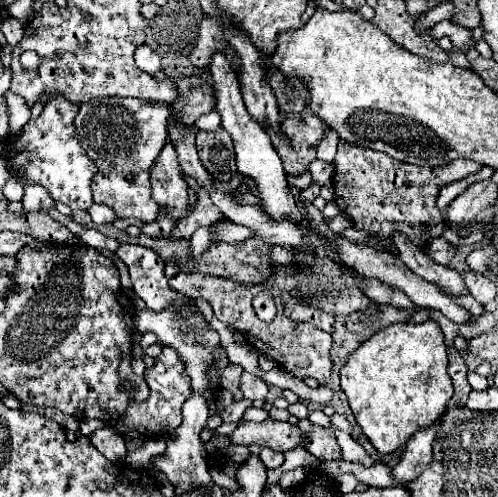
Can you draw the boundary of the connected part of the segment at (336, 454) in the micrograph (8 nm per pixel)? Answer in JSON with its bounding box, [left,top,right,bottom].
[298,420,342,460]

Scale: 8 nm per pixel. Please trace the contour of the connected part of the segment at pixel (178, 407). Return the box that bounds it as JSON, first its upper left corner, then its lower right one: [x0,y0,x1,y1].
[114,346,192,436]

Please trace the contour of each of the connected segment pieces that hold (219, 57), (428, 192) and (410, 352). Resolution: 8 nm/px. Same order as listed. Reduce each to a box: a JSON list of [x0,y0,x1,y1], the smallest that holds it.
[[210,52,304,226],[334,142,482,246],[340,320,452,456]]

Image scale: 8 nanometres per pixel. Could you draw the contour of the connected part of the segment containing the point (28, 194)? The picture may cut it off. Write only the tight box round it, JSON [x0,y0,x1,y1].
[22,184,55,212]

